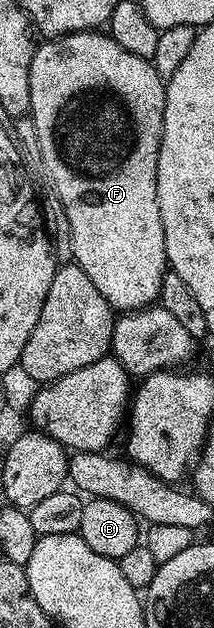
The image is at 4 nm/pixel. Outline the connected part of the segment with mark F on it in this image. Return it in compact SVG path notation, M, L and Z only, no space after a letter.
M103 31L67 33L64 37L52 37L42 43L44 45L40 44L36 48L29 67L29 99L31 100L29 116L37 131L34 144L39 148L39 157L47 164L51 185L55 188L56 195L59 196L58 204L69 219L71 255L74 264L80 265L85 275L93 279L93 287L101 291L101 295L110 303L112 310L146 309L147 306L158 302L163 275L169 269L165 255L165 231L161 227L161 211L157 203L157 159L163 138L163 116L167 94L165 79L155 70L155 66L148 58L125 51L125 47L120 47L110 35Z

